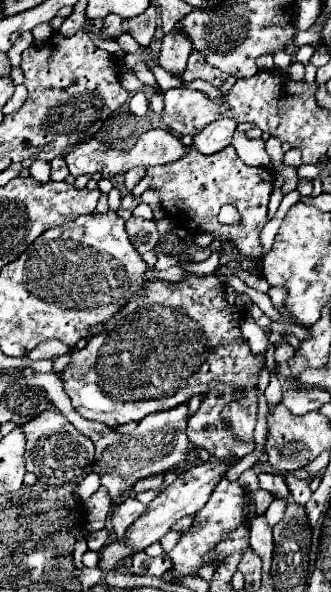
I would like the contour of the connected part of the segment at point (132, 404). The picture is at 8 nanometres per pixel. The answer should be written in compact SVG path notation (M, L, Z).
M188 275L188 279L180 283L170 281L150 281L116 317L108 319L102 325L102 331L92 337L84 349L72 353L70 365L62 373L62 383L66 395L70 397L74 409L92 421L100 421L108 427L116 427L120 423L140 421L142 417L172 409L180 403L186 403L192 395L204 395L220 383L232 383L238 387L238 397L228 403L226 421L230 423L230 431L236 439L248 443L254 439L256 425L256 375L262 367L262 359L248 353L240 353L240 357L226 357L226 345L232 341L244 343L238 321L244 313L236 307L230 307L224 295L224 287L218 277L212 275Z

